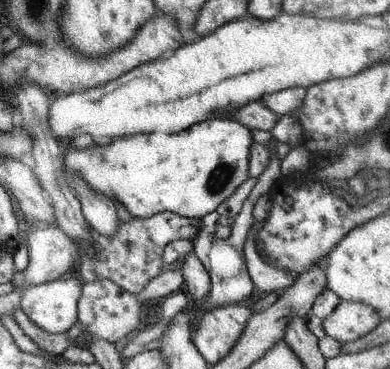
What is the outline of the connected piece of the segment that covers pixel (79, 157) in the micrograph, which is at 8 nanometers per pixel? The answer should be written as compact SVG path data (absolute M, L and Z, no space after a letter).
M209 119L189 128L182 130L182 132L176 132L176 134L171 133L144 133L144 134L134 134L126 135L124 137L113 138L113 142L110 144L99 143L90 148L84 148L84 150L76 150L76 148L65 148L65 144L61 143L62 148L62 164L64 164L65 174L68 172L82 172L84 176L84 182L88 182L88 188L98 192L98 194L104 194L109 198L114 198L118 200L120 204L124 207L124 210L128 212L130 217L133 218L151 218L159 213L173 213L177 216L184 216L184 218L203 218L206 214L216 211L216 207L228 198L233 191L247 179L247 168L248 168L248 158L250 154L250 148L254 144L252 138L252 133L250 130L239 124L238 122L232 121L230 119Z

